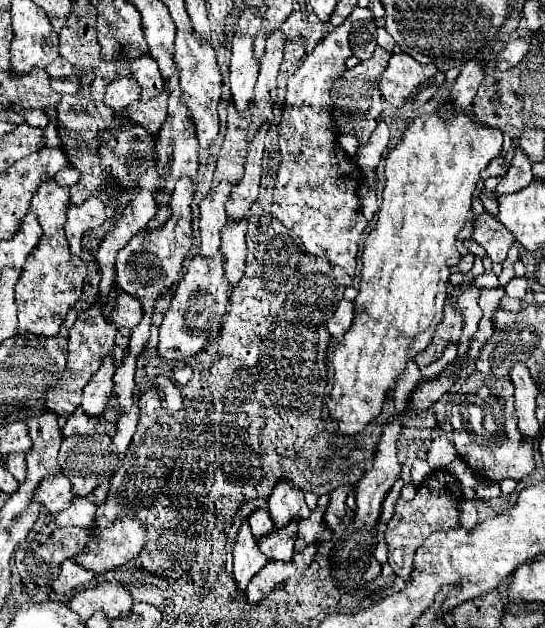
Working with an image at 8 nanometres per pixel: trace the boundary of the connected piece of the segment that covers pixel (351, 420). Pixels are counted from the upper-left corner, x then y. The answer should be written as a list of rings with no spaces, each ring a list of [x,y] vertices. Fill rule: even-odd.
[[[467,111],[455,115],[455,119],[451,121],[443,121],[437,113],[427,113],[427,115],[421,115],[417,117],[409,127],[407,131],[403,133],[403,139],[397,143],[397,147],[389,153],[389,157],[385,159],[385,189],[383,189],[383,201],[381,201],[381,209],[379,209],[379,217],[377,217],[377,225],[375,229],[369,233],[365,245],[367,249],[363,249],[363,255],[361,255],[361,261],[363,261],[363,267],[361,267],[361,285],[359,285],[359,295],[355,297],[353,305],[355,305],[355,317],[353,317],[353,323],[349,327],[349,331],[343,335],[343,341],[341,341],[341,347],[335,347],[333,351],[333,369],[335,369],[335,383],[333,383],[333,391],[331,391],[331,399],[327,403],[327,409],[329,409],[329,419],[333,421],[339,421],[335,433],[337,435],[345,435],[345,437],[353,437],[353,435],[359,435],[371,421],[375,421],[375,417],[381,413],[383,405],[385,405],[385,395],[387,391],[393,391],[397,387],[397,381],[401,377],[401,373],[405,371],[405,365],[419,353],[423,351],[431,339],[433,339],[433,333],[435,333],[435,327],[437,323],[443,319],[443,305],[445,305],[445,287],[449,283],[449,275],[451,275],[451,267],[459,263],[461,255],[457,251],[457,233],[461,231],[461,227],[469,221],[469,213],[471,213],[471,197],[473,197],[473,191],[475,191],[475,185],[479,181],[479,173],[487,167],[487,163],[495,157],[501,155],[501,143],[503,143],[503,133],[499,129],[493,129],[493,127],[481,127],[481,125],[475,125],[471,121],[471,115]]]

